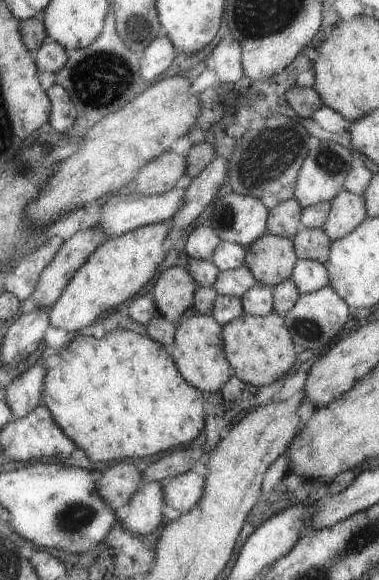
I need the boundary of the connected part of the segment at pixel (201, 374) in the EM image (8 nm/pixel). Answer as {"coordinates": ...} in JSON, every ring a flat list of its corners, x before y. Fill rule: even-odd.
{"coordinates":[[198,287,191,306,194,313,176,323,174,338,171,344,165,347,180,376,204,394,218,392,232,375,223,353,222,326,209,315,216,297,213,287]]}

